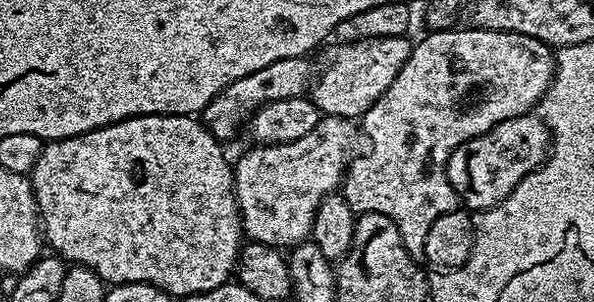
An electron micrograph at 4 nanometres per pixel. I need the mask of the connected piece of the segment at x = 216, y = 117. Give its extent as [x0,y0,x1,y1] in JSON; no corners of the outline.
[202,57,310,144]

